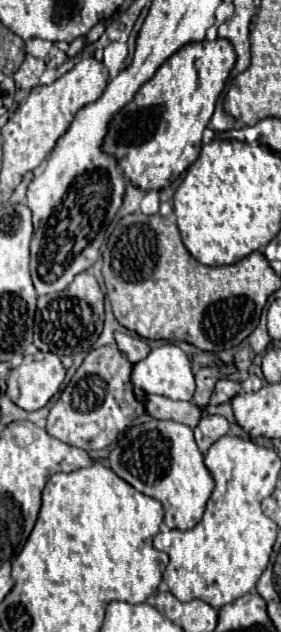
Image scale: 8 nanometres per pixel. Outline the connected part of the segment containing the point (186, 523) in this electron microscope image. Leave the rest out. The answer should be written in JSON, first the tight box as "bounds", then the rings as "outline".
{"bounds":[110,419,214,529],"outline":[[[158,419],[134,425],[118,439],[110,455],[112,471],[120,479],[164,505],[164,523],[170,529],[192,529],[202,519],[214,489],[214,479],[204,465],[204,459],[194,441],[194,433],[188,425]]]}

